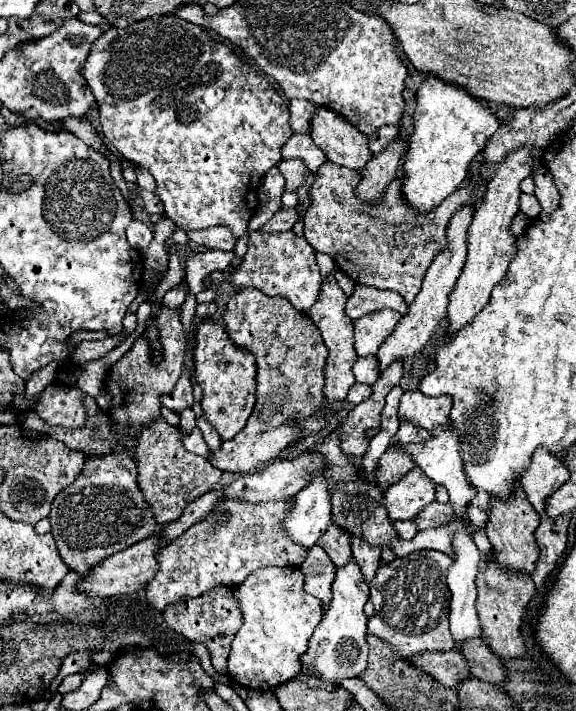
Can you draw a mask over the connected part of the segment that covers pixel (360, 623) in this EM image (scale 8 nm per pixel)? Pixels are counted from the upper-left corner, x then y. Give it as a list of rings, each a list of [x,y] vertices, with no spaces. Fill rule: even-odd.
[[[350,561],[344,567],[336,569],[336,579],[332,583],[332,601],[324,611],[320,625],[308,641],[308,651],[302,655],[302,671],[296,675],[308,689],[318,689],[322,681],[338,685],[342,679],[358,679],[366,671],[368,659],[368,641],[366,641],[366,623],[362,607],[368,601],[368,587],[364,583],[364,575],[360,567]],[[306,669],[316,669],[316,673],[308,675]]]

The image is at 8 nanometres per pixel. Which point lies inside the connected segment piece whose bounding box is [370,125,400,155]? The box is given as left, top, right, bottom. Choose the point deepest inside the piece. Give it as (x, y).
(379, 142)

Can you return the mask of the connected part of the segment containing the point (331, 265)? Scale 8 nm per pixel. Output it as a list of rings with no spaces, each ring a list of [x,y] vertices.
[[[316,253],[316,263],[318,263],[320,271],[322,271],[322,277],[326,277],[328,273],[334,273],[338,269],[338,265],[332,261],[332,257],[328,257],[324,253]]]

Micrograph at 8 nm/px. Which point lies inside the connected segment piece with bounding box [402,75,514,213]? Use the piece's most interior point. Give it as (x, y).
(450, 126)

